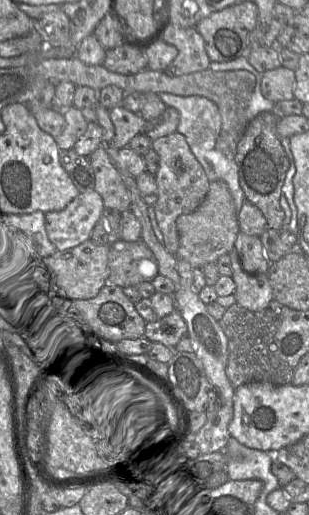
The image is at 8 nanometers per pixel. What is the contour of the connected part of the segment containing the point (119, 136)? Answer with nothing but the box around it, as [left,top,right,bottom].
[109,105,145,149]

